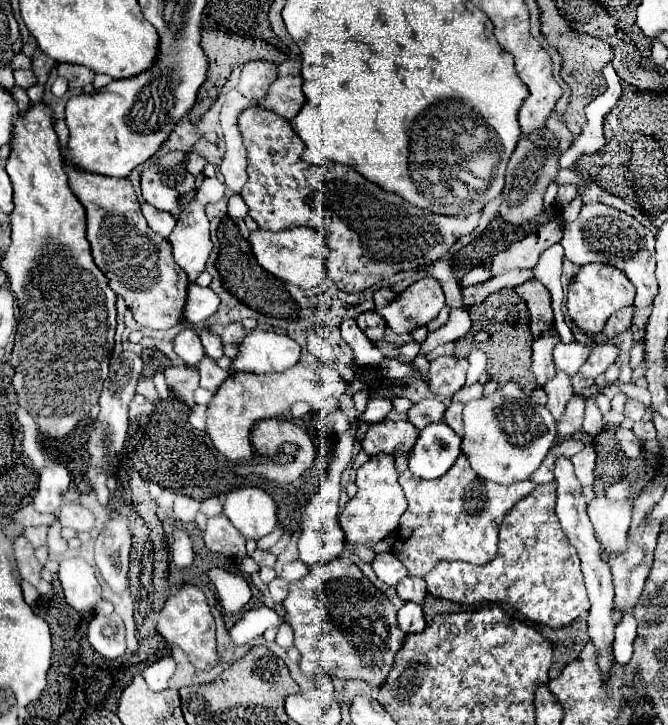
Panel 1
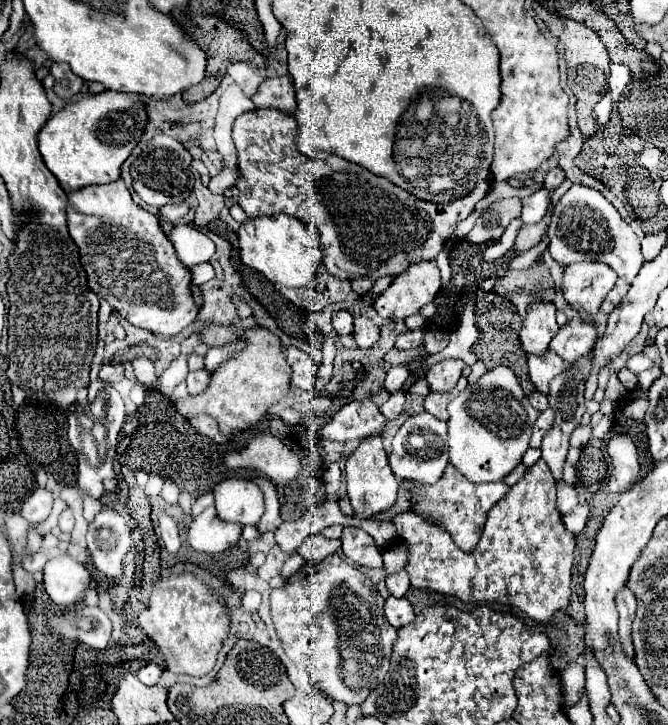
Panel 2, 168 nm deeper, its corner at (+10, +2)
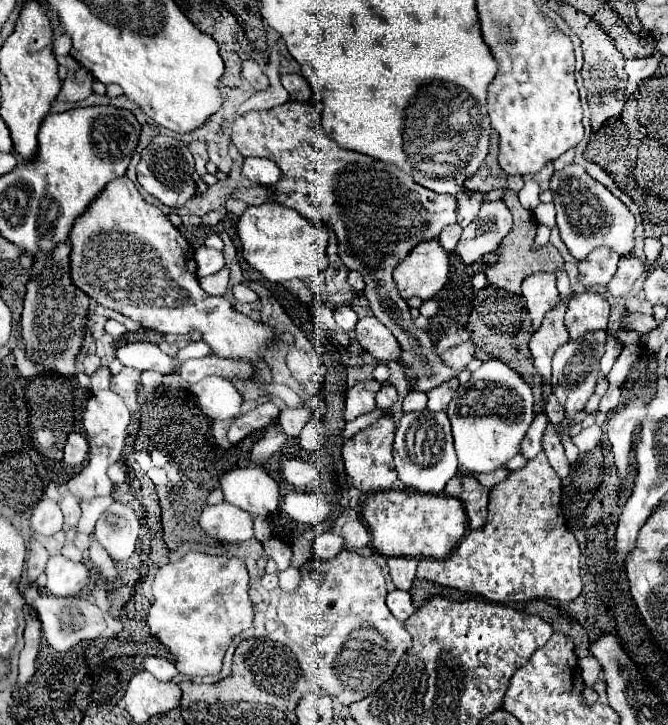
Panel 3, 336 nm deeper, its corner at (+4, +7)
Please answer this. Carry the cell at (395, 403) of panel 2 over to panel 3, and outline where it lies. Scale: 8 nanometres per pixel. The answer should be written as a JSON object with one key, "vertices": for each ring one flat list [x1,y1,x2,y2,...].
{"vertices":[[381,387,381,391,375,397,379,409,389,409,397,401,397,391,395,387]]}

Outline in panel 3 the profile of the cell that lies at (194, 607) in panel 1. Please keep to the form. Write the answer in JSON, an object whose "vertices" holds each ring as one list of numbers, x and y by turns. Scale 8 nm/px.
{"vertices":[[191,551,157,571,153,595,155,601,147,613,149,631,171,651,175,667,183,675,205,677,219,673,229,643,253,621,249,575,245,563,237,557,211,557]]}

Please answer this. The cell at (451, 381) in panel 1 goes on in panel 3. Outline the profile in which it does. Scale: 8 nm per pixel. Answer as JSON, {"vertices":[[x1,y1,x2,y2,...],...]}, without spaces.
{"vertices":[[465,341,465,343,457,345,457,347,451,347,441,357,443,357,443,363,447,367,453,367,453,369,461,371,461,369,465,369,473,361,473,343]]}

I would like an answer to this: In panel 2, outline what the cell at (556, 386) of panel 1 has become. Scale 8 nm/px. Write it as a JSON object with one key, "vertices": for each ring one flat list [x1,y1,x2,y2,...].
{"vertices":[[547,350,543,356,527,354,527,362,529,376,535,388,543,394,549,394,549,380,553,380,563,370,563,360,553,350]]}

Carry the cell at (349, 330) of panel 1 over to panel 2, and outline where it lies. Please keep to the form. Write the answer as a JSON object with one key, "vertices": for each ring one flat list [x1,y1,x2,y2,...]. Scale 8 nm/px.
{"vertices":[[339,310,339,312,333,314,331,324,333,324,337,334,351,334,351,330,353,330,353,316,347,310]]}

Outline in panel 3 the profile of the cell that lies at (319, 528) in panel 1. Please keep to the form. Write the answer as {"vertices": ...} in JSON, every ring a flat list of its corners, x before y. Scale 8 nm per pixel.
{"vertices":[[327,531,327,533,316,537,312,551,315,559,329,561,329,559,333,559,343,547,345,547,343,537,337,535,337,533,333,533,333,531]]}

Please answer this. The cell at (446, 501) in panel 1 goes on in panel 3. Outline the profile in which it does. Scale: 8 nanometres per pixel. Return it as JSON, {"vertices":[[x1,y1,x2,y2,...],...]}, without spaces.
{"vertices":[[459,471,457,477,461,479,463,491,459,495,465,513,467,513,467,521,469,521,469,529,475,531,479,527,485,525,487,521,487,505,489,505,489,487,483,487,473,473,467,471]]}

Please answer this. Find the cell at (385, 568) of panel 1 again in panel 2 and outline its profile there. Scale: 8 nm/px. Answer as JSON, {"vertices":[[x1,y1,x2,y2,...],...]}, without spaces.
{"vertices":[[345,526,341,542,343,542,341,546,343,554,351,558,355,564,365,566,365,568,383,568,381,550,375,546,373,538,365,530]]}

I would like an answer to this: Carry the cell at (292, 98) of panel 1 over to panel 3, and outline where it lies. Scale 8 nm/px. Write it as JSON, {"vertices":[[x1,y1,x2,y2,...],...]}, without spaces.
{"vertices":[[281,75,281,85,289,93,289,101,307,103,313,97,313,89,303,75]]}

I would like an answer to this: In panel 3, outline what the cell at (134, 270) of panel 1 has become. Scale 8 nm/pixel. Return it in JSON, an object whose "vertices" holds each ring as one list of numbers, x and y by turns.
{"vertices":[[121,177,111,181,103,193,95,201,91,201,91,209,75,221,71,229,71,279,73,283,83,289,93,301,97,301,103,307,115,309,123,313,125,317,141,323,145,329,153,329,163,335,189,335,191,331,199,331,203,335,203,341,207,341,217,357,225,359,243,359,257,367,259,359,265,359,265,351,281,341,289,343,291,335,277,333,271,325,265,325,261,321,253,321,251,317,237,313,231,303,223,297,211,297,199,287,197,279,197,263,193,259,193,249,187,243,187,239,171,225,167,215,155,207,149,205,131,179]]}

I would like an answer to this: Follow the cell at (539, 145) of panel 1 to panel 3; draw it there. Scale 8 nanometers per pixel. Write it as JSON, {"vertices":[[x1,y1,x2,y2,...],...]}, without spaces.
{"vertices":[[487,201,483,203,479,215,463,229,455,253,463,263,475,263,483,255,497,251,511,227,513,217,505,201]]}

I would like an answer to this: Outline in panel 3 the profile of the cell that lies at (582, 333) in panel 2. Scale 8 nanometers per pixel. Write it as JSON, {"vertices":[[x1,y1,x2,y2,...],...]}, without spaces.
{"vertices":[[585,291,581,295,573,295,565,313,565,327,571,339,585,337,587,333,607,329,609,321,609,303,601,293]]}

